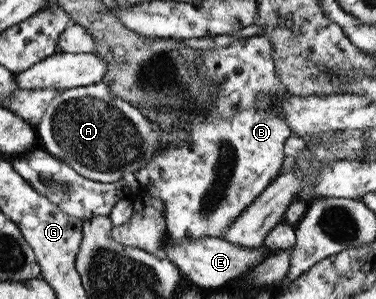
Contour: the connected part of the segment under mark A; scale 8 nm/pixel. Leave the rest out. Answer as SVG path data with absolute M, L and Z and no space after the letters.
M102 81L93 85L81 86L62 90L57 97L47 106L41 121L35 126L41 148L51 155L58 157L60 161L69 165L79 175L91 181L101 181L113 183L127 177L129 174L135 175L143 165L147 165L153 156L167 147L181 147L183 143L191 141L191 134L187 134L184 129L168 127L162 129L156 123L149 121L142 110L135 108L129 103L125 103L117 97L109 86Z

